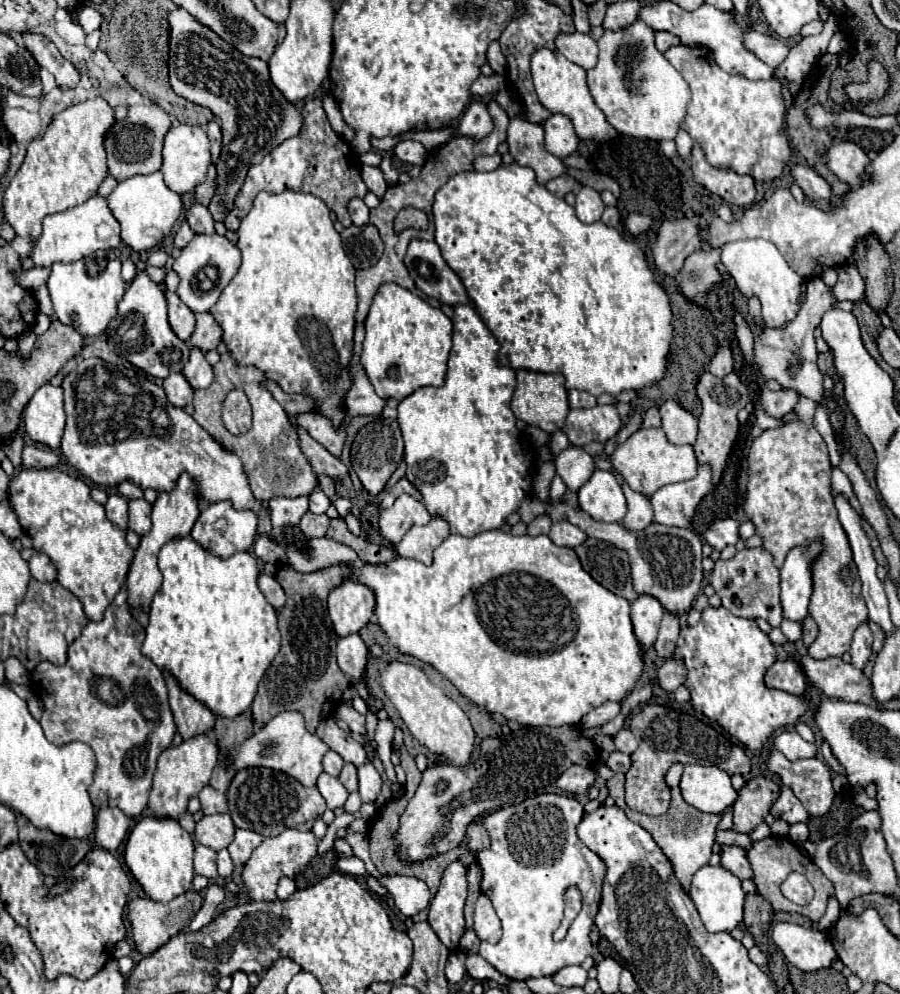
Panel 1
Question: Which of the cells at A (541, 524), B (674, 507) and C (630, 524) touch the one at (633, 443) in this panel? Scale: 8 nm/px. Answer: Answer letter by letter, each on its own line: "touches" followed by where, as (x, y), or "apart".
A: apart
B: touches (676, 482)
C: touches (635, 490)

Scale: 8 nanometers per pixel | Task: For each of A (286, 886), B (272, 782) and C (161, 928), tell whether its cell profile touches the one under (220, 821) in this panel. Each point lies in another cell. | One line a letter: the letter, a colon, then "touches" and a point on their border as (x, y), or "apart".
A: apart
B: touches (231, 819)
C: apart

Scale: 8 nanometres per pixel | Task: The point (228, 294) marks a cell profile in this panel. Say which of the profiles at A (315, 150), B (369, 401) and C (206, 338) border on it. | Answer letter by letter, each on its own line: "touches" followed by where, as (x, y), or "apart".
A: touches (302, 192)
B: touches (350, 372)
C: touches (217, 324)

